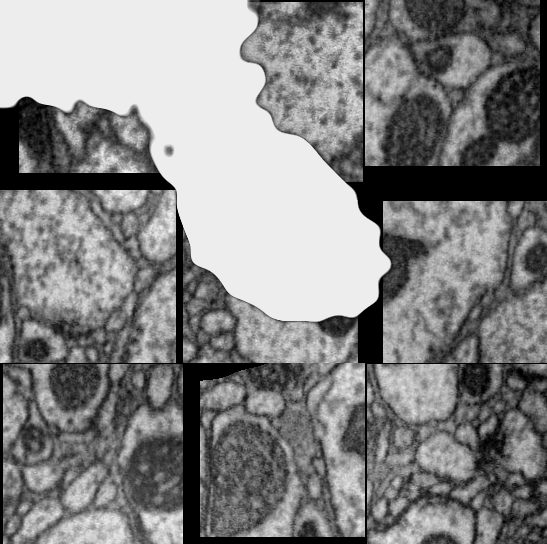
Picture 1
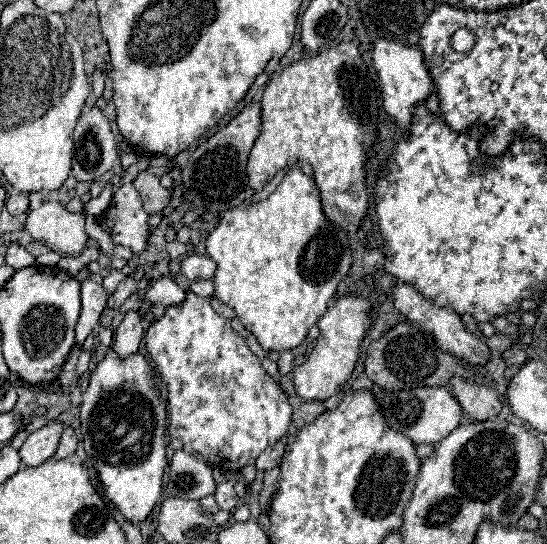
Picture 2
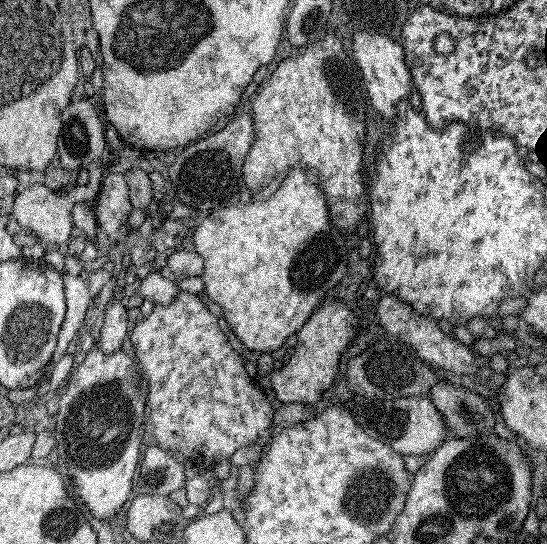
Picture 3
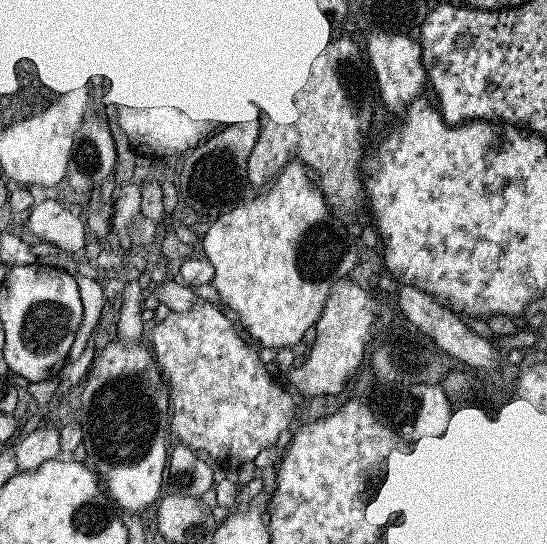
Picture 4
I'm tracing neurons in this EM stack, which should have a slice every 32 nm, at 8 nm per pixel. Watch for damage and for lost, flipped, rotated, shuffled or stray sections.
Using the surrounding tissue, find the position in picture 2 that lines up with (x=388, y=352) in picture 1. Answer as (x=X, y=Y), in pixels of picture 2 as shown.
(x=171, y=111)

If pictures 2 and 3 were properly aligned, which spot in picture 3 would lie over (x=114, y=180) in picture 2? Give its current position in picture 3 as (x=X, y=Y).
(x=102, y=167)

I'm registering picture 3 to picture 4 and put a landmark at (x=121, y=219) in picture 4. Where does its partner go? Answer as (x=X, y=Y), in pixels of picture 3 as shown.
(x=108, y=208)

